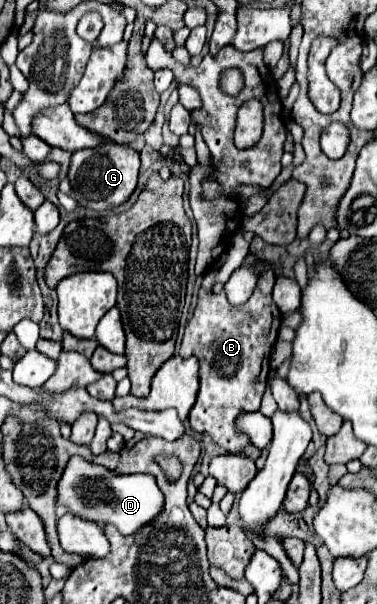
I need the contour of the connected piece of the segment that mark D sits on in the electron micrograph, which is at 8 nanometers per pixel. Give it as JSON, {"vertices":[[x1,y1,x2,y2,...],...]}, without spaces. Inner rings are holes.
{"vertices":[[74,455,58,481,56,503,64,505,72,515,96,523,98,527,114,525,122,535,132,535,162,513,164,495,156,485,156,477,148,473,116,475,104,465,96,465]]}

